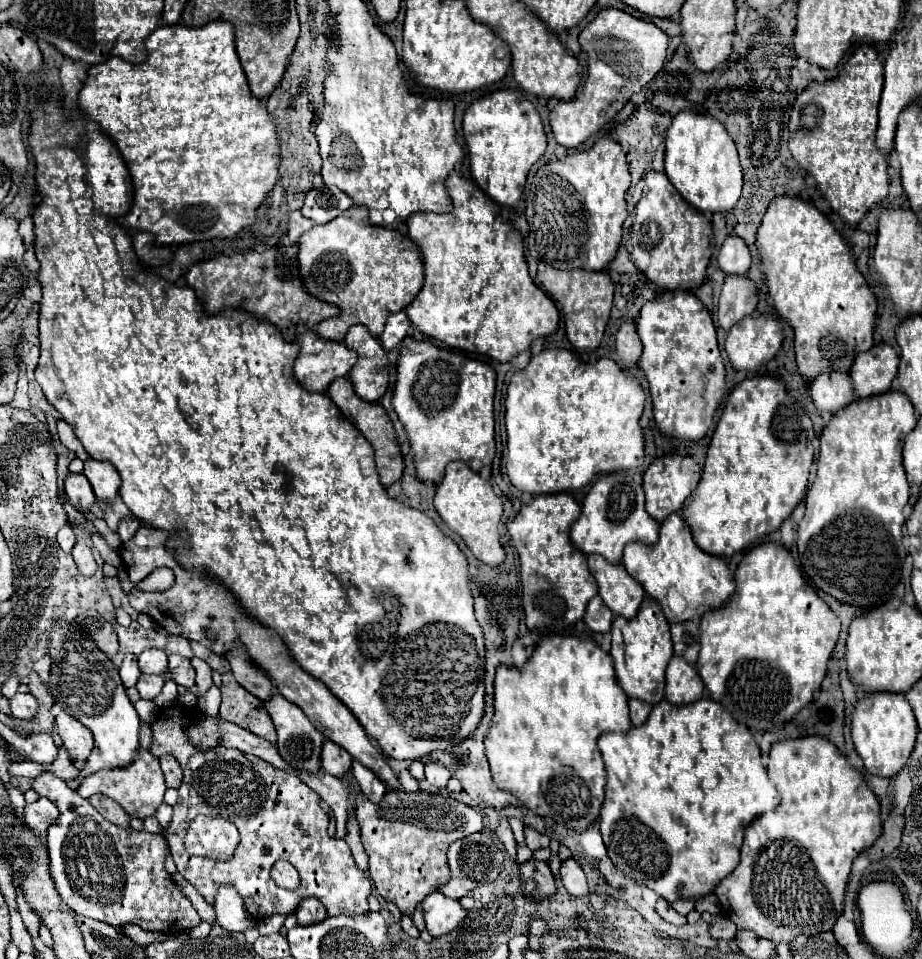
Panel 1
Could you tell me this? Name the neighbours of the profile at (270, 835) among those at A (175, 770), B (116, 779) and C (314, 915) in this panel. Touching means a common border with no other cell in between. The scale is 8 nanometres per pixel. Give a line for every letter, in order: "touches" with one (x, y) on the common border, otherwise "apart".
A: touches (178, 763)
B: touches (153, 755)
C: touches (317, 900)

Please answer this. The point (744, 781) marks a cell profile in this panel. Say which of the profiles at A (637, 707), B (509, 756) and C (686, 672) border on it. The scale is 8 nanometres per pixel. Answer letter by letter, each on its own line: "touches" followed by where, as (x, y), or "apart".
A: touches (645, 719)
B: touches (604, 764)
C: touches (683, 704)

